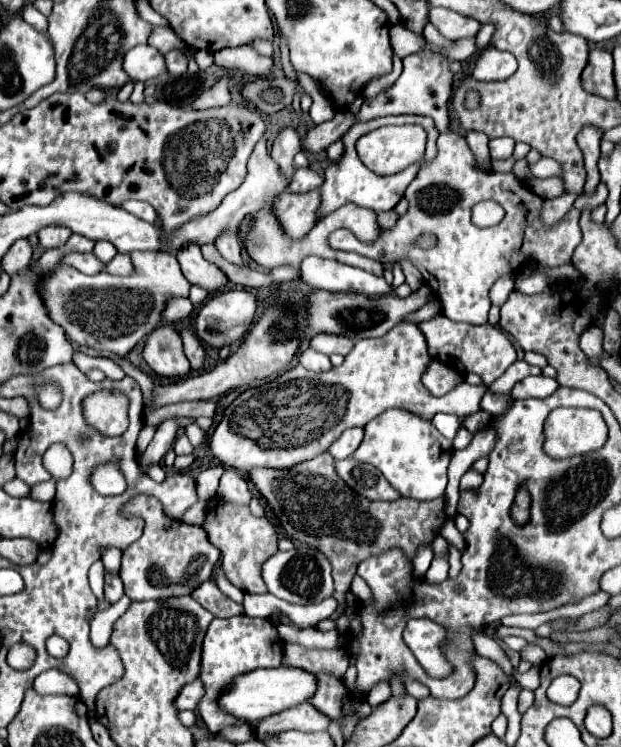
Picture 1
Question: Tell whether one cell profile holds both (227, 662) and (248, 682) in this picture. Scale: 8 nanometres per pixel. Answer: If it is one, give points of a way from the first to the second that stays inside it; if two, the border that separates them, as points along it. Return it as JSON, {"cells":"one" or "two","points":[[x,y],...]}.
{"cells":"two","points":[[246,722],[225,713],[218,706],[219,697],[237,675],[260,668],[277,668],[282,666]]}

